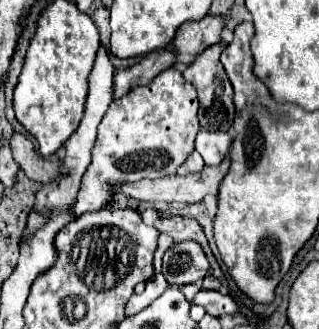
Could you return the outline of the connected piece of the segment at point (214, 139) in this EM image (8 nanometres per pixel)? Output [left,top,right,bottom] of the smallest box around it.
[196,131,232,165]

